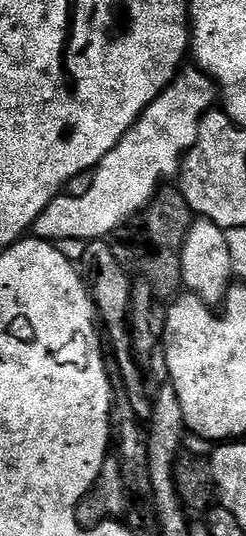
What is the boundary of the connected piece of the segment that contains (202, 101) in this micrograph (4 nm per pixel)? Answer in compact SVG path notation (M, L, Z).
M197 67L183 68L166 90L138 116L130 132L124 134L108 155L104 155L97 169L93 170L92 187L88 187L88 192L79 197L54 197L35 219L33 236L55 243L64 239L87 242L109 238L119 226L138 216L153 201L154 194L169 182L166 181L169 177L179 176L182 158L196 143L200 119L215 101L214 82Z

